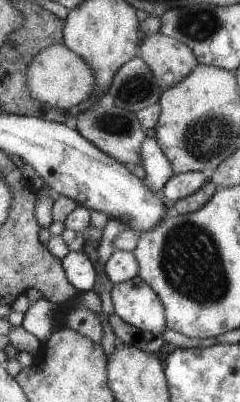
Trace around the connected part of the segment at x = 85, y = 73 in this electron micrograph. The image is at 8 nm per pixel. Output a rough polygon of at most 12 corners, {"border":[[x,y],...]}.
{"border":[[66,43],[28,69],[34,98],[71,111],[94,93],[96,73]]}

